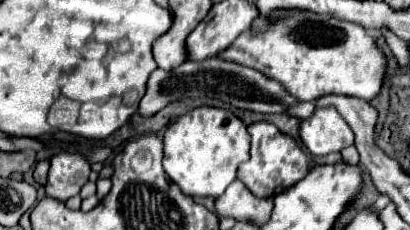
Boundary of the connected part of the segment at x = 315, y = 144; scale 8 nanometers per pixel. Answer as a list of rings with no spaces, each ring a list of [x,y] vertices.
[[[325,107],[315,109],[313,117],[301,123],[301,141],[315,155],[323,157],[333,151],[341,151],[345,147],[355,145],[355,135],[337,109]]]

